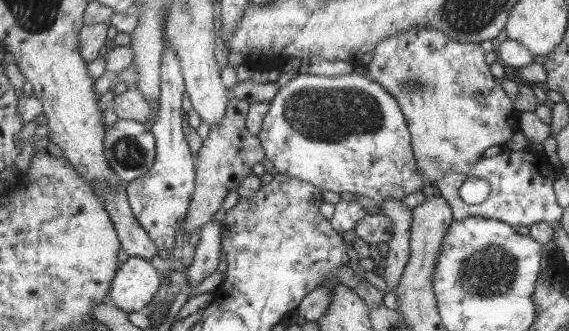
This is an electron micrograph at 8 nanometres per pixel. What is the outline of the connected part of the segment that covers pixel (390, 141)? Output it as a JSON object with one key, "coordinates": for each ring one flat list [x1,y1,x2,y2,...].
{"coordinates":[[301,71,281,87,276,95,269,102,268,113,264,116,262,127,257,135,261,139,262,147,265,148,265,157,268,161,272,161,278,173,294,176,295,178,306,180,308,183,321,187,326,191,334,191,334,193,355,193,357,195,365,195,373,199,376,205,386,203,386,199,404,200,404,195,410,195,422,187,422,178,420,168,412,146,412,135,408,128,408,120,405,118,401,106,394,99,393,94,381,84,370,80,358,74,357,72,341,75,338,77,330,77,324,75,305,74]]}

